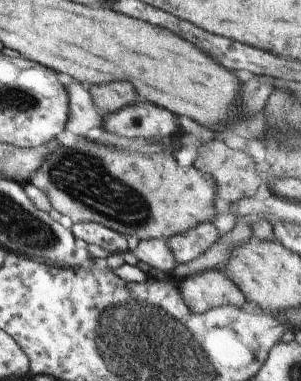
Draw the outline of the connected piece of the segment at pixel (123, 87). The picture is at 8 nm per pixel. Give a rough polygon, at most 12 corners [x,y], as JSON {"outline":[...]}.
{"outline":[[127,82],[86,87],[102,113],[119,111],[139,100]]}

